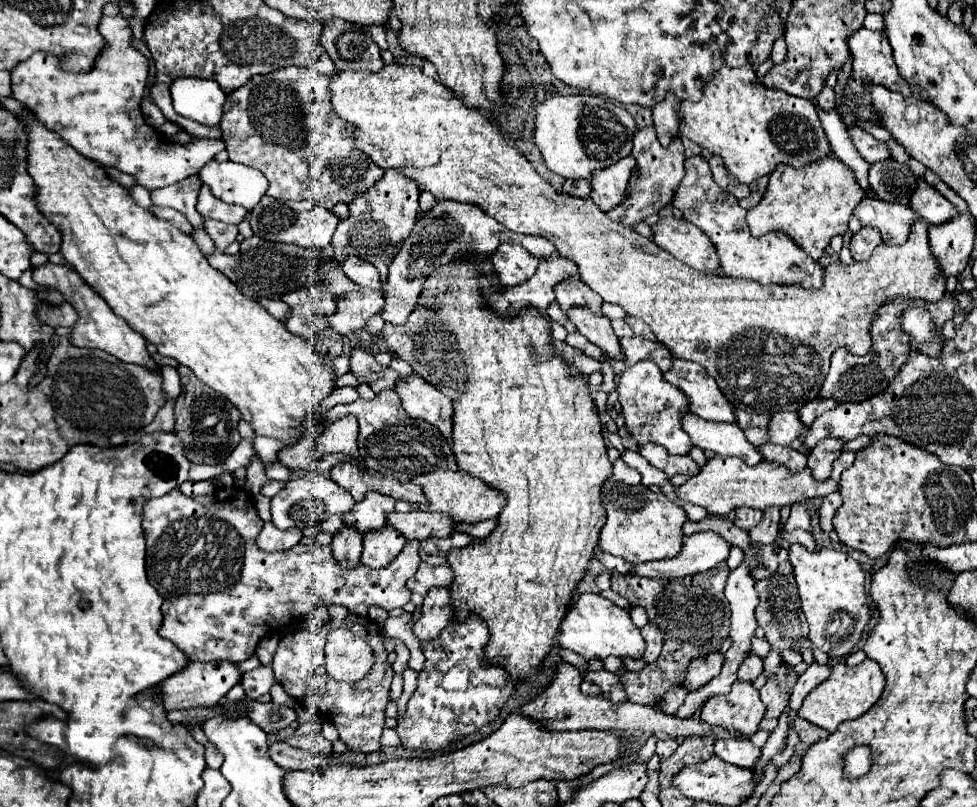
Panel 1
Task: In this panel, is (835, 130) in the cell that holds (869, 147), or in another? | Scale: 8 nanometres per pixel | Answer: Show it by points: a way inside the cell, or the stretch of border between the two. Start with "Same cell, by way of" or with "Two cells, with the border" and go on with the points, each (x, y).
Two cells, with the border (846, 125), (845, 128), (849, 133), (850, 141), (853, 141), (854, 147), (857, 148), (862, 159), (870, 165)

